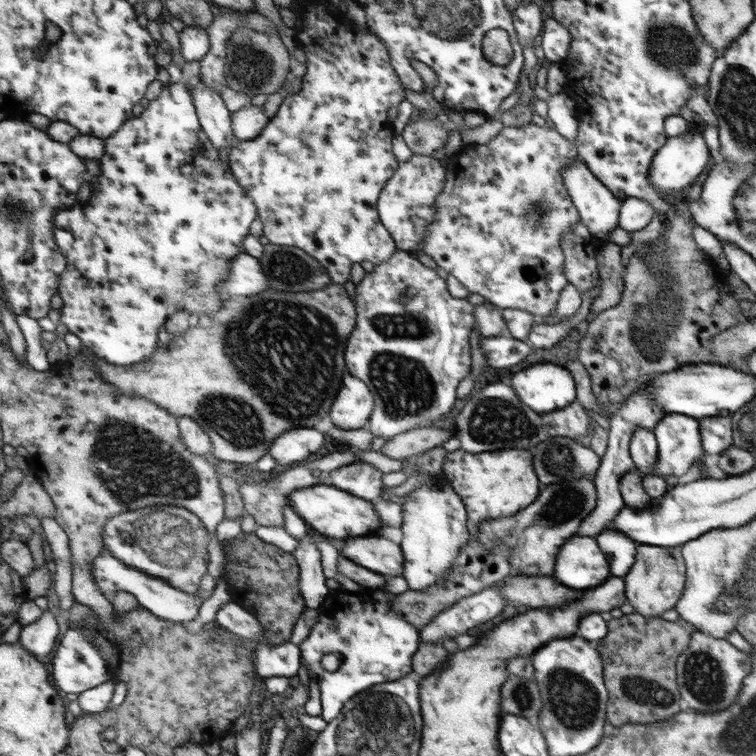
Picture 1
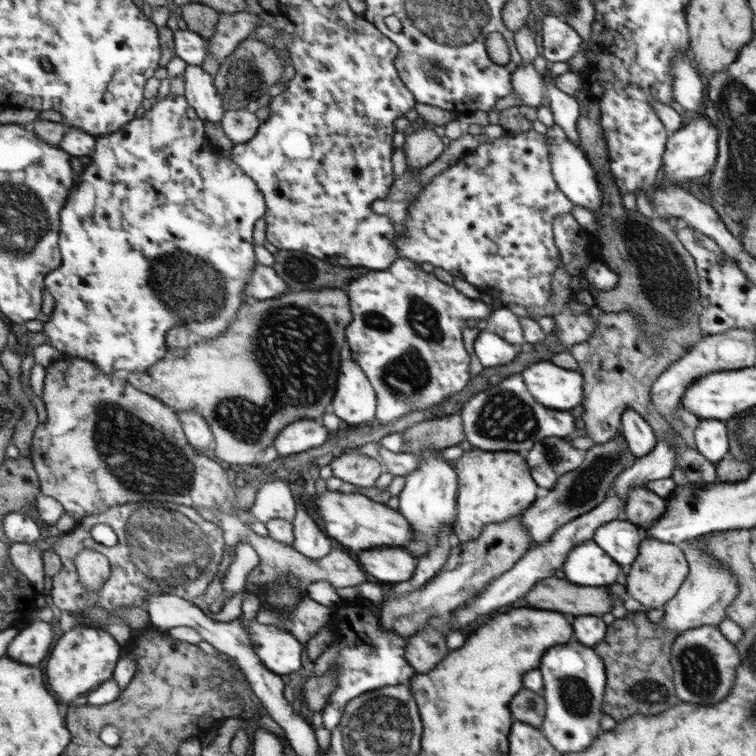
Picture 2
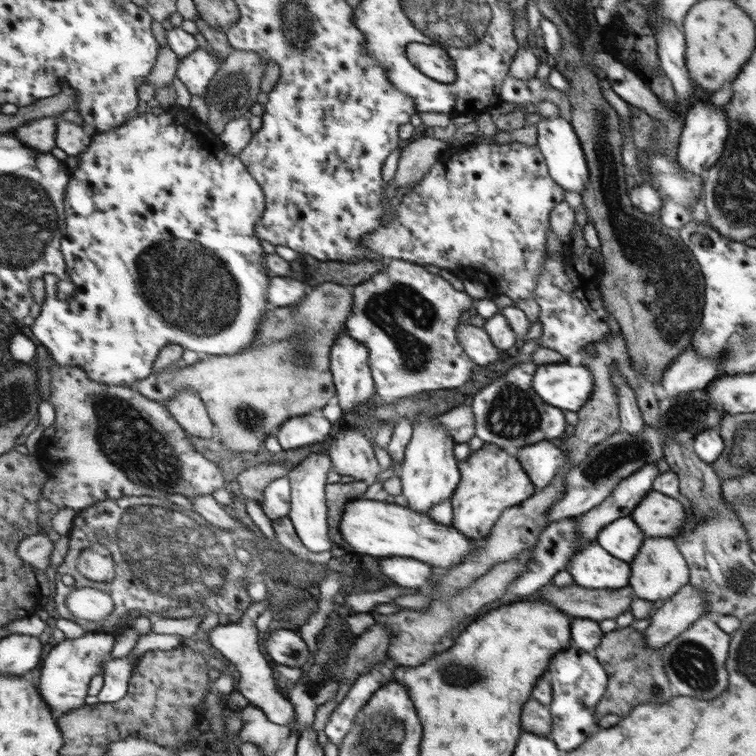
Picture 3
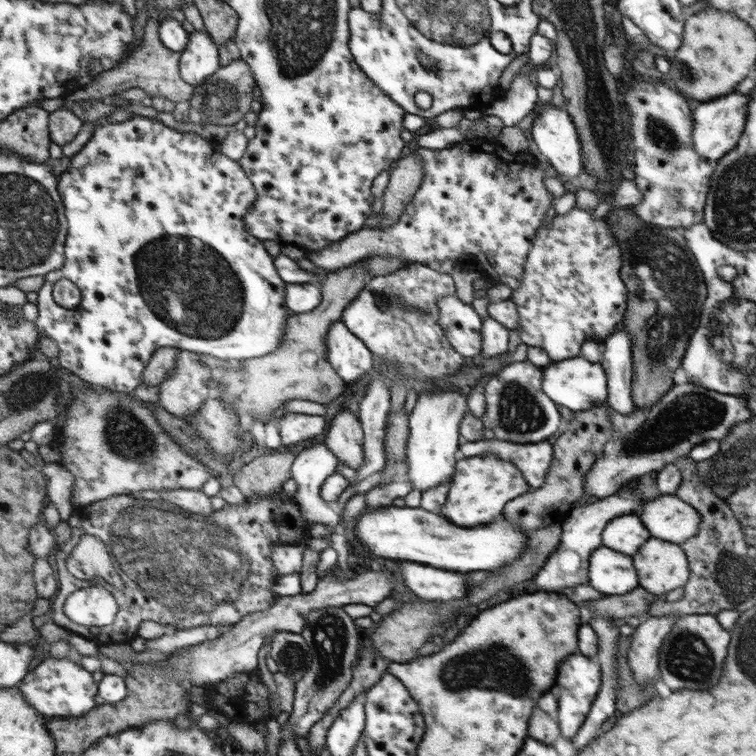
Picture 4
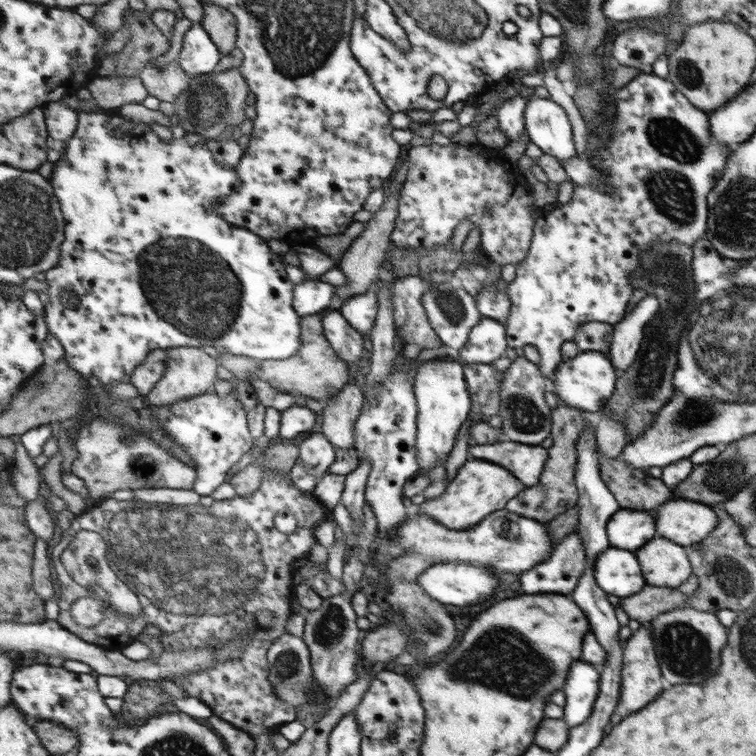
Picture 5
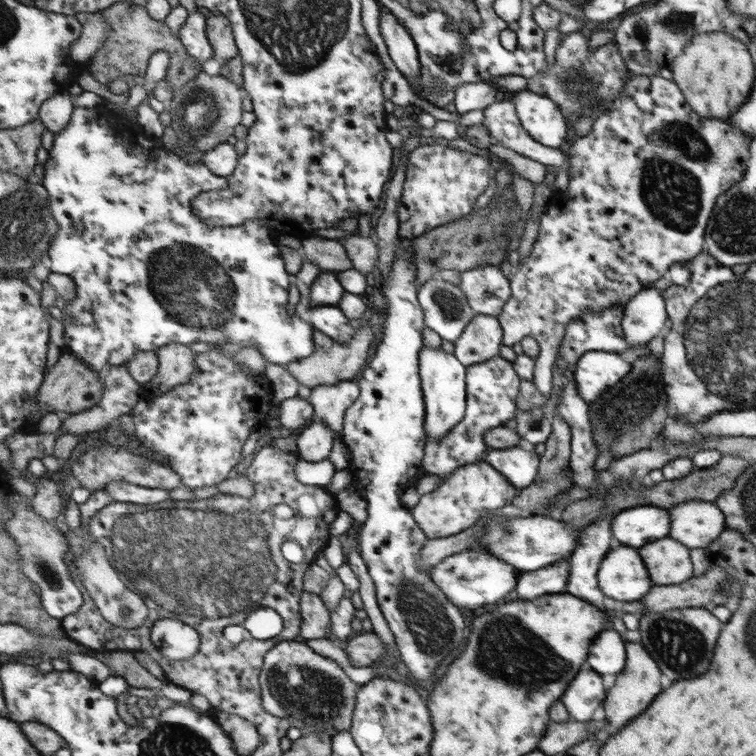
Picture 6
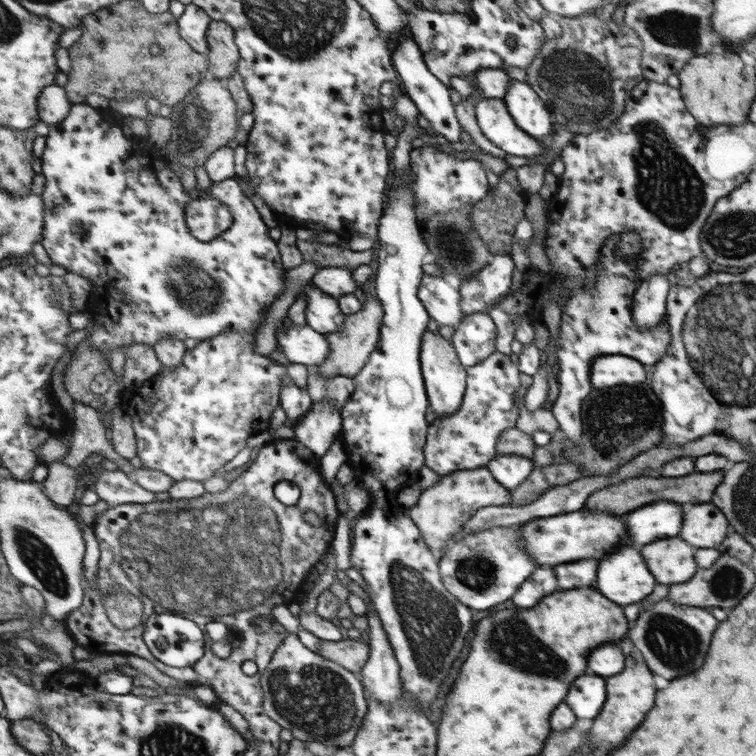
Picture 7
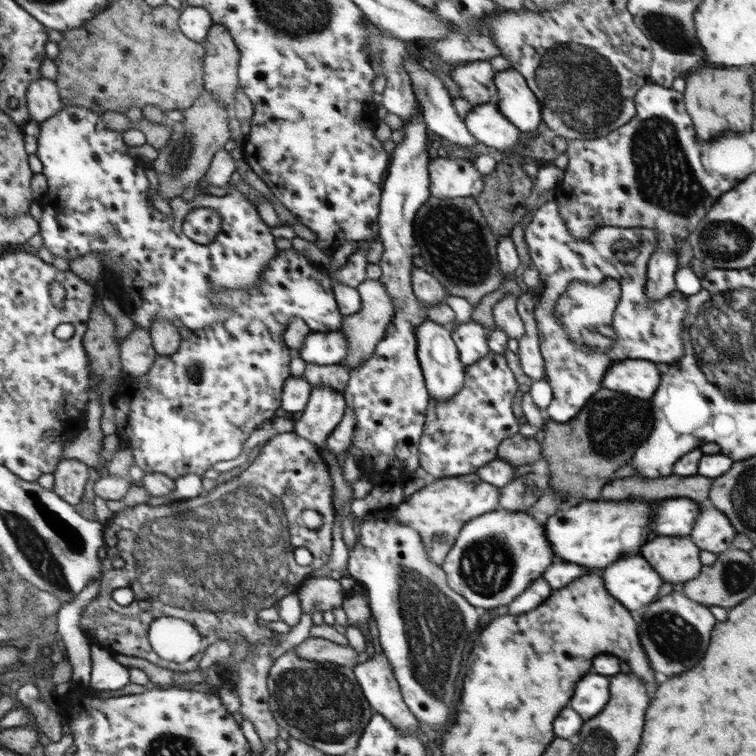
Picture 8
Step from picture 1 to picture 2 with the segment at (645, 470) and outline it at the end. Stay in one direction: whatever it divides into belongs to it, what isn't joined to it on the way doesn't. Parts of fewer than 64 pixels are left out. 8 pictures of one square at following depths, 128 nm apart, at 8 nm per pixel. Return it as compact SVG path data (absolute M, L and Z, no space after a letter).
M629 409L621 416L620 432L636 459L646 456L656 446L654 429L636 410Z

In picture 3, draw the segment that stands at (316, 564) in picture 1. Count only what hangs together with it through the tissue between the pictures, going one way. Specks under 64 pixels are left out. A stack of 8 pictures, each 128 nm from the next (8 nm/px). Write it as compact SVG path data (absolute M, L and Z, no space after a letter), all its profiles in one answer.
M324 448L314 450L301 464L292 470L290 478L293 486L293 510L290 519L295 523L295 528L310 552L320 553L332 550L328 529L328 510L324 495L327 473L332 467L332 460Z

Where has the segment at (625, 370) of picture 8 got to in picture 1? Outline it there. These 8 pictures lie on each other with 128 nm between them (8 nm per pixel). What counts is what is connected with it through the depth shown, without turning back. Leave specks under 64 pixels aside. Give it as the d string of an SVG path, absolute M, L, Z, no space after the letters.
M536 364L512 376L518 397L534 412L559 411L577 400L577 382L565 366Z

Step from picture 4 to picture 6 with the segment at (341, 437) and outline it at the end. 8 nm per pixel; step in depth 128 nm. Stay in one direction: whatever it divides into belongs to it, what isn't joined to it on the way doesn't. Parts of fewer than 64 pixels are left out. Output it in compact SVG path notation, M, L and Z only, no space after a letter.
M341 381L338 384L320 384L311 388L310 402L317 418L322 418L336 435L343 432L344 414L360 394L355 381Z

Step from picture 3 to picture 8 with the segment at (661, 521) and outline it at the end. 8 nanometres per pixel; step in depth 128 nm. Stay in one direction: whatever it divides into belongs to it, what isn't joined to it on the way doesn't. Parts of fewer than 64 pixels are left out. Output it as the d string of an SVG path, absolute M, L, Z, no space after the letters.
M709 503L702 506L700 520L696 521L691 540L698 540L700 550L716 554L729 551L734 540L734 528L729 518Z

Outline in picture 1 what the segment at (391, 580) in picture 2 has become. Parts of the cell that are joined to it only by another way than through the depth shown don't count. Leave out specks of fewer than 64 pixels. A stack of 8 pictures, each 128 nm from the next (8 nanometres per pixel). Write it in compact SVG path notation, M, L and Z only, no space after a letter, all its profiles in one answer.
M358 536L343 540L339 554L358 566L375 574L388 577L402 577L405 570L404 550L390 540L374 536Z

